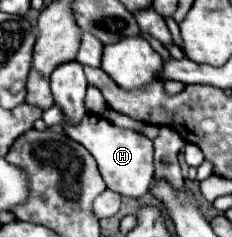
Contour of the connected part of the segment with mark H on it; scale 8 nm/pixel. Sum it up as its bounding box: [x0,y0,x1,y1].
[63,112,153,198]

